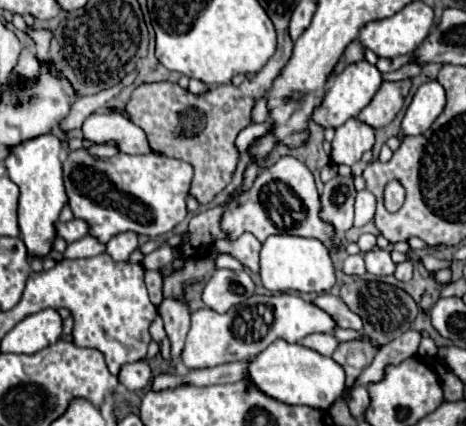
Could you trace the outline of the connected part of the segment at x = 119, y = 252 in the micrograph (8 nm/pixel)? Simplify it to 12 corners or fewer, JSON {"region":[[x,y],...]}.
{"region":[[136,233],[114,235],[106,253],[114,261],[126,261],[138,247]]}

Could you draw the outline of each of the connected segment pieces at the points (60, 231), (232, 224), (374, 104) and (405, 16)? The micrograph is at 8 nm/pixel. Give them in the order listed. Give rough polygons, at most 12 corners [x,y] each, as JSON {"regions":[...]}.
{"regions":[[[80,219],[56,223],[56,235],[66,243],[88,235],[88,223]],[[280,157],[226,203],[228,241],[330,241],[310,169]],[[384,81],[358,119],[384,127],[402,109],[402,81]],[[412,1],[360,29],[378,57],[408,55],[428,37],[434,11]]]}

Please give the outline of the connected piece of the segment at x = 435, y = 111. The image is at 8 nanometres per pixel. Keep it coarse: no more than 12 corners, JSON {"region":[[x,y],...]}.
{"region":[[438,81],[420,85],[402,119],[402,135],[422,135],[442,113]]}

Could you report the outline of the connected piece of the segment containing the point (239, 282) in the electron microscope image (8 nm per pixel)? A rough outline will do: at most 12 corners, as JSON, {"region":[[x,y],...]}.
{"region":[[216,269],[202,291],[226,313],[254,295],[248,271]]}

